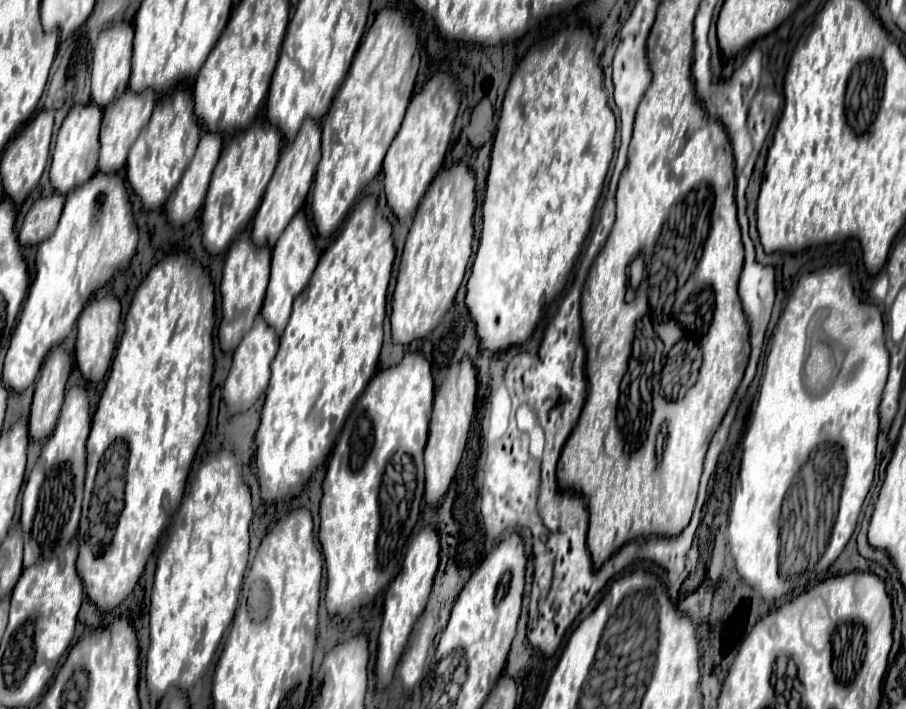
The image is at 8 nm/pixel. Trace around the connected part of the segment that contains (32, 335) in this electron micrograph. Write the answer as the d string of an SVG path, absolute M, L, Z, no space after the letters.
M98 171L92 179L66 195L56 231L38 247L36 277L30 285L6 353L4 383L12 391L24 391L36 381L46 353L70 335L90 295L116 271L128 267L136 241L138 229L132 219L132 205L128 201L124 179L118 173Z

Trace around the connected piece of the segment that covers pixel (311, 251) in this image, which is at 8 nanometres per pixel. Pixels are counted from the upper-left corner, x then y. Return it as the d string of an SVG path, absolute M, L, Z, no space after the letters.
M300 211L300 213L296 213L296 217L290 221L290 225L284 229L284 233L280 235L280 239L274 245L270 283L268 283L268 291L266 291L266 299L264 299L264 307L262 307L262 319L266 321L266 325L270 325L274 331L278 331L278 335L282 335L282 327L286 327L286 319L290 317L290 307L292 307L296 295L306 287L310 275L314 273L318 257L320 257L320 253L314 245L308 219Z

